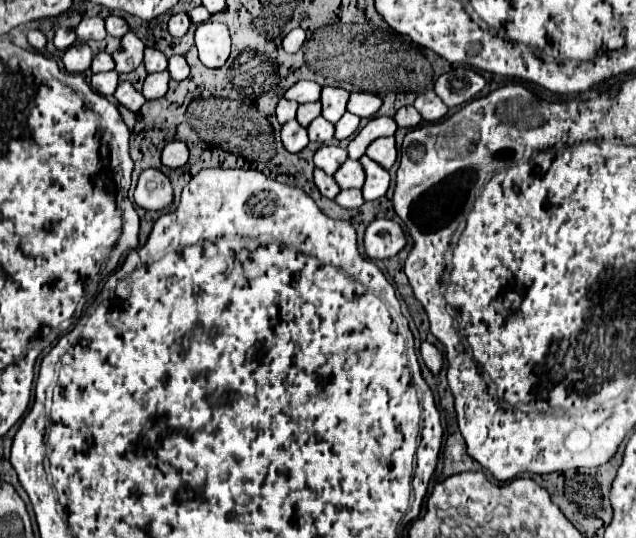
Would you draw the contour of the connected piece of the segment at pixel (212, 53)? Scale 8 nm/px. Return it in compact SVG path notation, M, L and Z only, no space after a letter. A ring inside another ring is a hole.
M201 23L195 31L195 45L205 67L223 67L231 51L231 37L225 23Z

